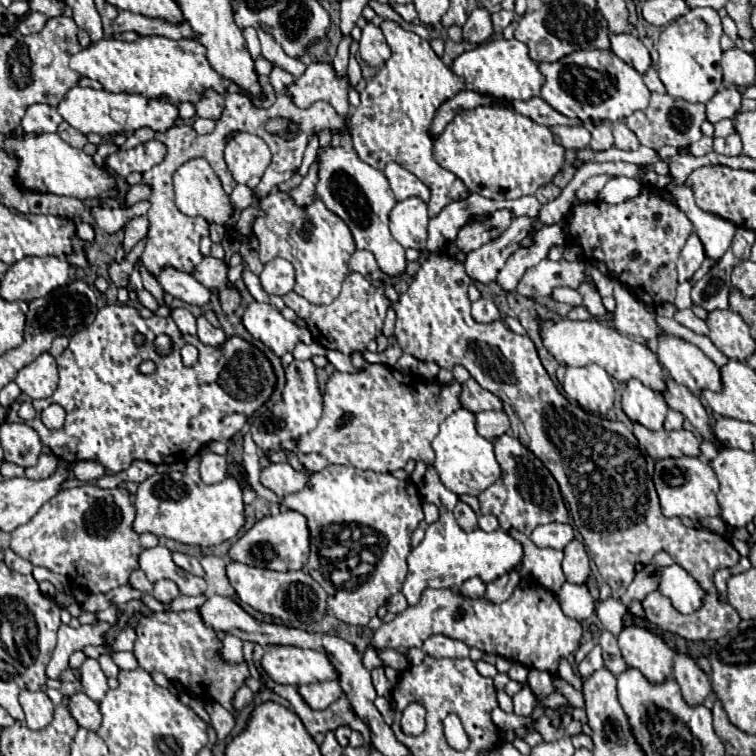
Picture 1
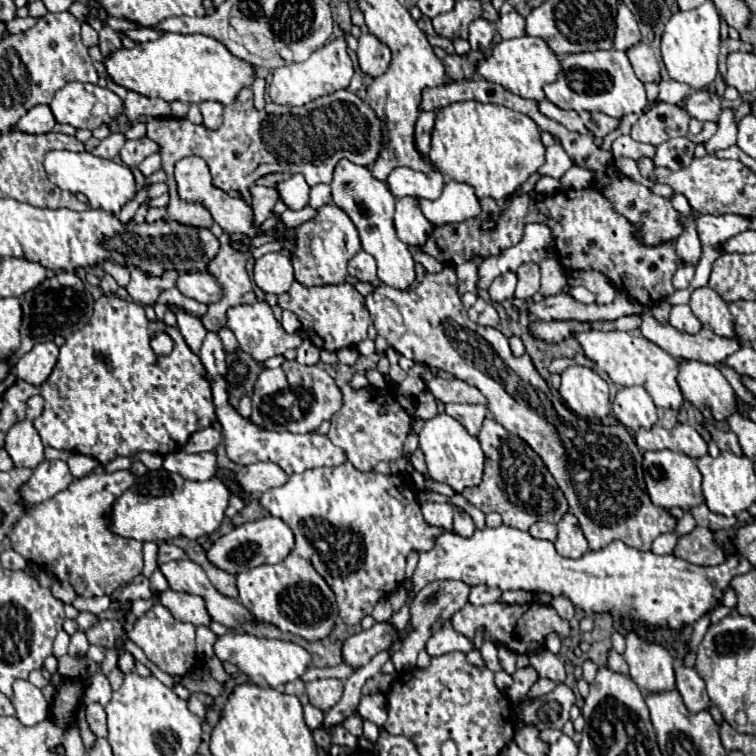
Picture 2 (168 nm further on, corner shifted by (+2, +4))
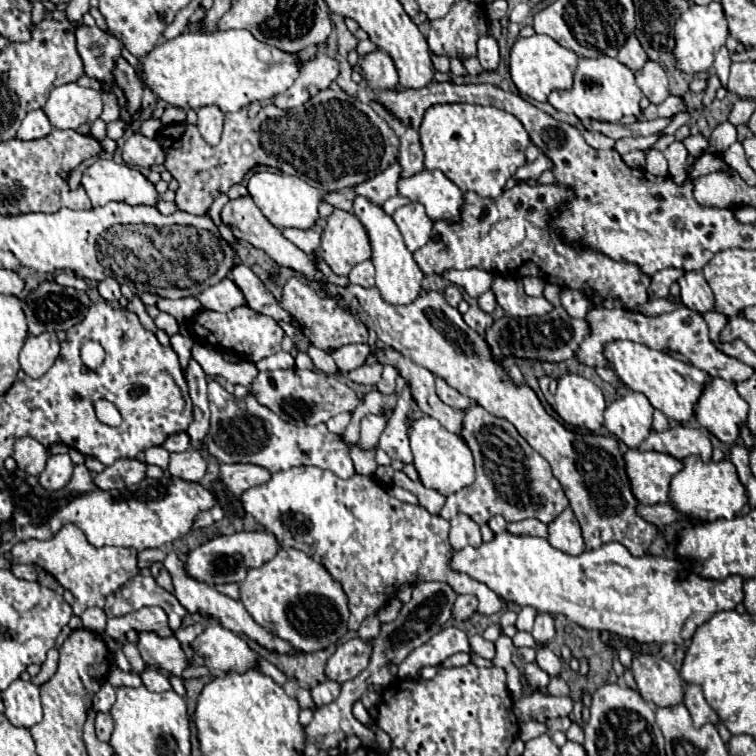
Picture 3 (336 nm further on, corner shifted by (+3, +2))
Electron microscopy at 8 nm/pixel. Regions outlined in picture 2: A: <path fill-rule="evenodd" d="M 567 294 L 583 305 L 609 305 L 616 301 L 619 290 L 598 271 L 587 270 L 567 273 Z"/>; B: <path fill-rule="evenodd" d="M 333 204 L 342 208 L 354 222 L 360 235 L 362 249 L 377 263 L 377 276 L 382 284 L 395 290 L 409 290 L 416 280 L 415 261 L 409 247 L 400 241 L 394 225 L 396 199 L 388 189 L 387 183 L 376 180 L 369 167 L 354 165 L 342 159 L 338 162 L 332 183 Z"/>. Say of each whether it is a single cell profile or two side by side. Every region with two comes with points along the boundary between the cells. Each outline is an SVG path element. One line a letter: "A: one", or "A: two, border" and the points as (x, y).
A: two, border (568, 286), (584, 285), (594, 295), (595, 302)
B: one

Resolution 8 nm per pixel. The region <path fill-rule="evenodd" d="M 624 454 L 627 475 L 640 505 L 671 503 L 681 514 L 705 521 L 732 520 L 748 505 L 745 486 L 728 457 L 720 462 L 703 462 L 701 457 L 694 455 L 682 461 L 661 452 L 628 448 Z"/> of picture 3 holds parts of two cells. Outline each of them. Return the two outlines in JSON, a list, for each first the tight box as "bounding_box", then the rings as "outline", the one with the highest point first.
[{"bounding_box":[624,449,684,505],"outline":[[[640,449],[624,450],[627,475],[640,505],[670,504],[670,485],[684,464],[675,456]]]},{"bounding_box":[669,455,748,521],"outline":[[[694,455],[684,458],[683,464],[681,472],[673,477],[669,491],[672,506],[681,514],[705,521],[732,520],[748,505],[745,486],[728,457],[720,462],[703,462],[701,457]]]}]

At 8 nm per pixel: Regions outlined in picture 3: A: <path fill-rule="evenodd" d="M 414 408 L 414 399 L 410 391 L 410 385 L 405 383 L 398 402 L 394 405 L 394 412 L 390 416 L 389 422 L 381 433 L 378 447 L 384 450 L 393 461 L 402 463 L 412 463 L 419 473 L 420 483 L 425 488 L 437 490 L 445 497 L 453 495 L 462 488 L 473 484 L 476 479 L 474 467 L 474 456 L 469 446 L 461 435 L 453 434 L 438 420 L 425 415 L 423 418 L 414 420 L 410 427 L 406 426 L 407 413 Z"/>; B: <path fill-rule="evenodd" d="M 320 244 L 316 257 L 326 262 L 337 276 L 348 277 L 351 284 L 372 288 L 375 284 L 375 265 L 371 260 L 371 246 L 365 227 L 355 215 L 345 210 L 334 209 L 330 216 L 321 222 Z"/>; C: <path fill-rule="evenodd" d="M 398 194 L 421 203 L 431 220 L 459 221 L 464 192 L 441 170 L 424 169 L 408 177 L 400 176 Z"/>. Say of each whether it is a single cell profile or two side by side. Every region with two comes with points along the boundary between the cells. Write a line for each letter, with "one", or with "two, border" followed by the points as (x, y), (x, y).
A: two, border (408, 427), (407, 433), (409, 447), (412, 451), (412, 462)
B: two, border (370, 259), (367, 258), (359, 261), (347, 274), (348, 276)
C: one

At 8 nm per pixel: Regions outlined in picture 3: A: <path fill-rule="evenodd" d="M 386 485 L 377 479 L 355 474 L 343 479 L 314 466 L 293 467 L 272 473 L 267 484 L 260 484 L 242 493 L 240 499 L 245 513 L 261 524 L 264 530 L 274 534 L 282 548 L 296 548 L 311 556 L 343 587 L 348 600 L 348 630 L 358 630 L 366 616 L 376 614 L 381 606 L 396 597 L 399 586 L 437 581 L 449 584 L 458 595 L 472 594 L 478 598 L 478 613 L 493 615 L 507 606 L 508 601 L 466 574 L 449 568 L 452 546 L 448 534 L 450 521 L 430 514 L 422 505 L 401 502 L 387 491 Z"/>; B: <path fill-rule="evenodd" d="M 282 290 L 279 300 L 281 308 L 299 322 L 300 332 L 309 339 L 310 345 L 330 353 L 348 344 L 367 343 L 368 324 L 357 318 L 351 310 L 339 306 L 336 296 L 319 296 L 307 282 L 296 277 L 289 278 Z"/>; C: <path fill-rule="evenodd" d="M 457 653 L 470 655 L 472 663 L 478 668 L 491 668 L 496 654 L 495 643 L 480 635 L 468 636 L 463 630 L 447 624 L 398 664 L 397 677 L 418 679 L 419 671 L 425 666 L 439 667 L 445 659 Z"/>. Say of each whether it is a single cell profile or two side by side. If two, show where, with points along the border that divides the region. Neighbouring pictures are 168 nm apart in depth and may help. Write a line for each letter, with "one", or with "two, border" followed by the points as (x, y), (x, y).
A: one
B: one
C: two, border (470, 636), (468, 638), (469, 647), (472, 651), (491, 661)

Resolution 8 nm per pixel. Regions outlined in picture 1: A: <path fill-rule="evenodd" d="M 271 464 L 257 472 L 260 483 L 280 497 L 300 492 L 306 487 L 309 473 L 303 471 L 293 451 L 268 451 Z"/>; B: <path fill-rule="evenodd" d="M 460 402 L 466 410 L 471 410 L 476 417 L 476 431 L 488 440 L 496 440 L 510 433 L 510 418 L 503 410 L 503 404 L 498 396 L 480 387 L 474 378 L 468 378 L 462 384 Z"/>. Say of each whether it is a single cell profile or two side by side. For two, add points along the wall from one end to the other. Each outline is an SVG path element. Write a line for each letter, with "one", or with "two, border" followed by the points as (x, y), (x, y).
A: two, border (271, 463), (287, 461), (293, 467), (302, 471)
B: two, border (502, 409), (482, 410), (474, 414)

